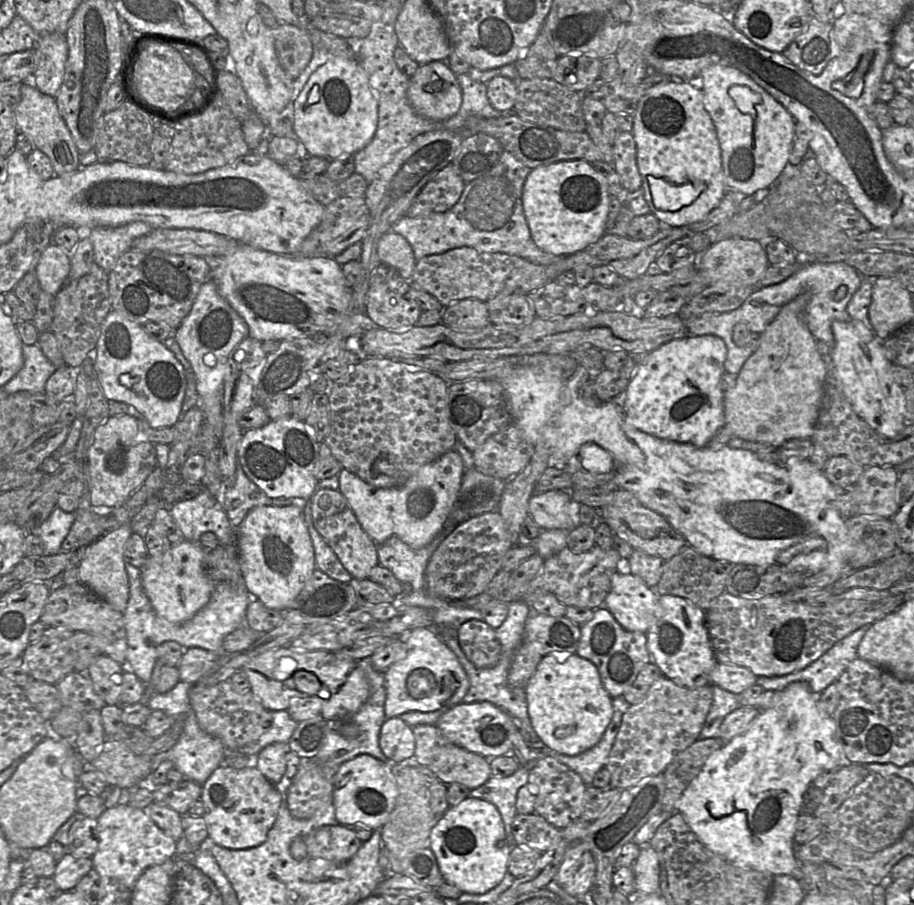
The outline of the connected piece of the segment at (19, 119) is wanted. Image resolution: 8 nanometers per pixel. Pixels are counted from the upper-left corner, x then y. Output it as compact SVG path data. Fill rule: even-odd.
M31 80L24 81L21 86L21 99L13 110L19 132L29 139L34 148L47 155L55 175L70 174L79 169L80 153L60 115L55 97L41 93Z

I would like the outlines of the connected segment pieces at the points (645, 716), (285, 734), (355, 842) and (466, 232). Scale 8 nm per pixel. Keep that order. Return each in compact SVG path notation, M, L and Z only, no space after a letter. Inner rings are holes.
M665 676L658 678L645 697L639 703L630 705L623 715L606 764L611 775L610 784L625 790L663 772L679 752L699 738L711 704L710 685L687 688Z
M286 710L270 711L270 713L271 724L259 739L246 747L231 750L232 752L228 752L228 755L246 755L248 757L256 757L264 747L272 743L288 743L298 725L298 722L293 720Z
M342 824L320 828L316 832L316 839L320 841L321 846L324 846L325 860L338 864L348 862L363 843L353 830Z
M504 150L496 165L481 176L466 183L461 197L452 208L443 213L430 214L424 217L403 216L392 226L391 230L409 242L416 261L455 248L471 247L480 252L515 255L538 265L547 266L556 263L566 255L553 255L540 249L531 238L523 212L522 190L530 170L513 154Z

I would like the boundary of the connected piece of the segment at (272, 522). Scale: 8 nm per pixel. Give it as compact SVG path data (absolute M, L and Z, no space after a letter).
M297 505L258 506L247 513L235 530L246 590L268 608L285 609L300 594L316 568L314 547L303 509Z

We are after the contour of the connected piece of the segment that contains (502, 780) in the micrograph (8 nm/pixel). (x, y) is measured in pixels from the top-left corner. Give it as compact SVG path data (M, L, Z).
M520 765L511 776L492 776L483 785L470 791L471 797L488 801L497 807L504 822L506 839L511 850L517 846L512 833L512 824L518 813L517 793L522 786L528 784L528 776L528 768Z

